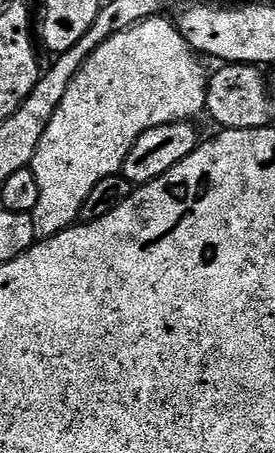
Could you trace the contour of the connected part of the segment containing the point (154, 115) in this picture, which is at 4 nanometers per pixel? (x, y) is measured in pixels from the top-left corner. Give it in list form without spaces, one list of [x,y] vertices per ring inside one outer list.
[[[155,18],[108,38],[92,58],[82,63],[60,106],[56,106],[56,114],[52,114],[52,122],[48,122],[44,138],[40,138],[40,146],[36,146],[32,167],[36,182],[40,182],[40,202],[36,202],[32,215],[39,237],[55,236],[79,223],[88,194],[92,194],[104,178],[121,173],[140,134],[156,126],[190,122],[195,119],[193,116],[206,112],[208,71],[204,65],[198,64],[197,59],[199,57],[190,43],[171,21],[169,24],[166,18]]]

